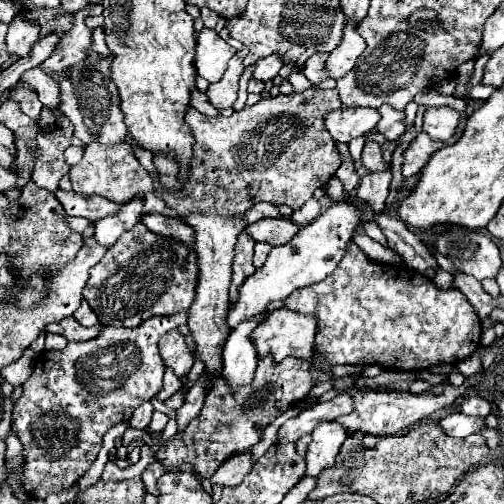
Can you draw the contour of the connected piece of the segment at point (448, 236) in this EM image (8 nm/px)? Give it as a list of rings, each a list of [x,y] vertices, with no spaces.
[[[449,227],[435,239],[435,249],[449,257],[463,273],[475,279],[497,277],[501,257],[497,245],[481,233],[469,231],[467,227]]]

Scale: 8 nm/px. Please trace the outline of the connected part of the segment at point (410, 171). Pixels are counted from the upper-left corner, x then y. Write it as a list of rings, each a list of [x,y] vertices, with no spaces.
[[[425,131],[417,135],[417,139],[411,143],[411,147],[405,151],[405,163],[403,163],[403,177],[417,175],[431,155],[443,147],[441,141],[433,141]]]

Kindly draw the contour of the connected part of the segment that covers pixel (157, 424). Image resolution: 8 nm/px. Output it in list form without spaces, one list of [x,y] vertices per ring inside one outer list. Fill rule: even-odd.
[[[153,411],[153,419],[151,419],[149,429],[151,429],[153,433],[161,433],[161,431],[165,429],[167,421],[169,421],[169,417],[167,417],[165,413],[161,413],[161,411]]]

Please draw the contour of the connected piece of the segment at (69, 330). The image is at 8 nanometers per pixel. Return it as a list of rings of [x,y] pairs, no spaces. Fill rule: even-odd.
[[[69,317],[69,319],[63,319],[61,323],[49,325],[45,331],[49,331],[49,333],[59,333],[59,335],[63,335],[67,341],[89,341],[89,339],[95,339],[95,337],[99,335],[101,325],[95,325],[95,327],[91,327],[91,329],[85,329],[85,327],[81,327],[73,317]]]

